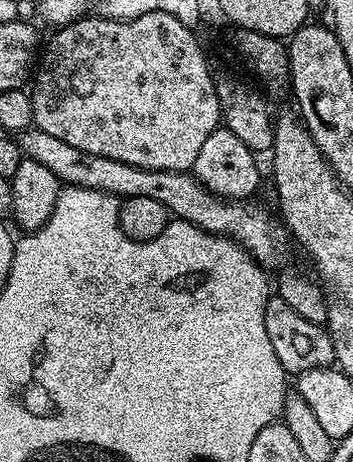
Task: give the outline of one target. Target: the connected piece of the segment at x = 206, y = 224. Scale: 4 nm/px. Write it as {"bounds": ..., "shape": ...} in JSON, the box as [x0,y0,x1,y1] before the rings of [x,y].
{"bounds":[18,127,290,267],"shape":[[[35,127],[23,129],[18,134],[18,140],[27,160],[42,163],[42,167],[54,171],[54,175],[65,186],[86,187],[121,199],[155,199],[168,209],[173,218],[197,225],[205,233],[229,237],[265,267],[280,265],[288,257],[290,234],[273,210],[271,213],[248,201],[229,201],[227,197],[216,197],[191,172],[154,171],[146,167],[134,167],[130,163],[118,163],[118,159],[106,159],[106,155],[90,155],[90,151],[78,151],[78,147],[70,147],[70,143],[62,143],[62,139]]]}

